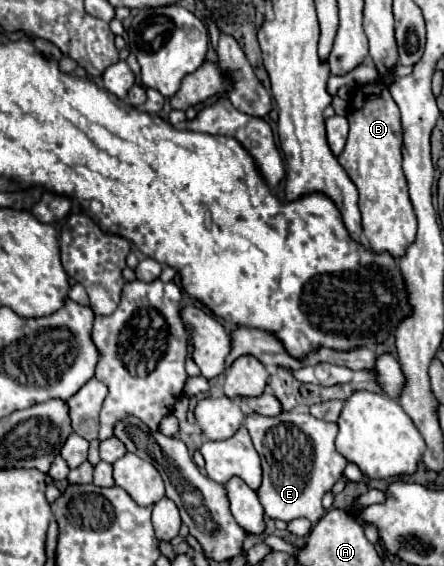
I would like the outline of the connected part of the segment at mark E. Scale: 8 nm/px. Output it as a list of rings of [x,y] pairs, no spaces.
[[[251,412],[245,416],[245,428],[253,438],[263,466],[263,482],[257,488],[257,496],[265,516],[285,522],[305,516],[315,524],[325,514],[321,506],[323,494],[333,488],[347,464],[335,448],[337,424],[313,418],[311,414],[283,412],[269,418]]]

